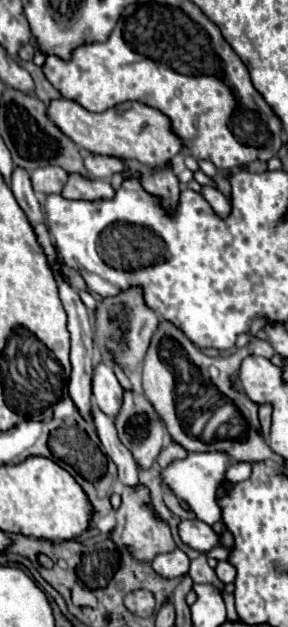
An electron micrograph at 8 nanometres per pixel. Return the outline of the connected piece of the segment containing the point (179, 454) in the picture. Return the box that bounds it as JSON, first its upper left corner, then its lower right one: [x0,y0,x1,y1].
[158,442,188,468]

